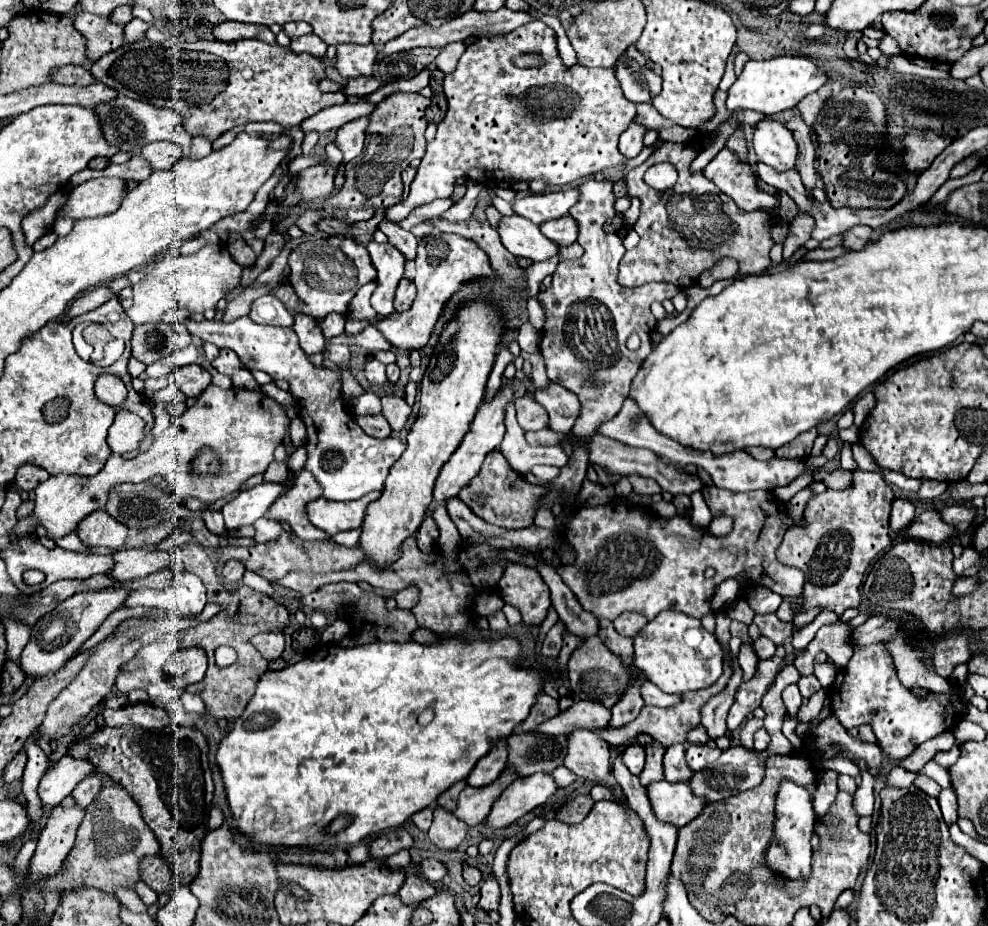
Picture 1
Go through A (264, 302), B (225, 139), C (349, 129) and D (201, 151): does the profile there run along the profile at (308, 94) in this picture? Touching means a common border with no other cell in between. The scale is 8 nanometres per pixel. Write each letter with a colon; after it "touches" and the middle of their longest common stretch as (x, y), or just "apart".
A: apart
B: touches (227, 130)
C: apart
D: touches (203, 136)

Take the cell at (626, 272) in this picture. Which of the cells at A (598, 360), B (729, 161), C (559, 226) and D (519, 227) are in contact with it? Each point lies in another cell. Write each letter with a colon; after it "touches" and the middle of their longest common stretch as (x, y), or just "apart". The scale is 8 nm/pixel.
A: touches (641, 283)
B: touches (732, 198)
C: apart
D: apart

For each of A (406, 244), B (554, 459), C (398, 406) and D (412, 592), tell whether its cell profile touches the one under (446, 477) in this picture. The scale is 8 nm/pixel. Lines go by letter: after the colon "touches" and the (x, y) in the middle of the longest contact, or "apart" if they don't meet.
A: apart
B: touches (503, 422)
C: apart
D: apart

